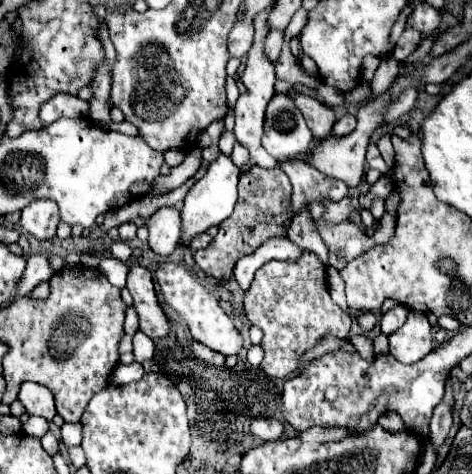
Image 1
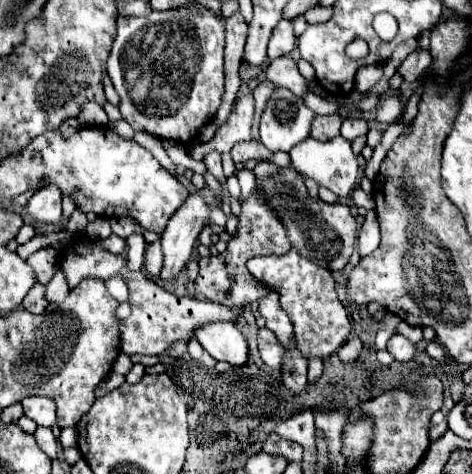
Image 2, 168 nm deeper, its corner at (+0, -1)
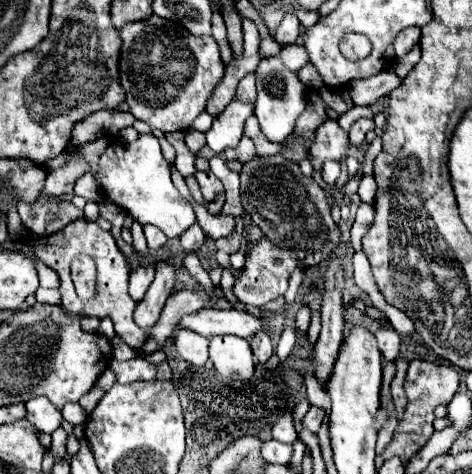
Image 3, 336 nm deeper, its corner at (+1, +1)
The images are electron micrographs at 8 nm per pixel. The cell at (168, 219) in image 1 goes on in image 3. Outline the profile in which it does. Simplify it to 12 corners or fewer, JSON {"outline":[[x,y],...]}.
{"outline":[[154,266],[130,274],[128,294],[140,302],[154,280]]}

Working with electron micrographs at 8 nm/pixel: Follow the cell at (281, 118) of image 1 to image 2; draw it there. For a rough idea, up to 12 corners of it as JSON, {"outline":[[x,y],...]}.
{"outline":[[277,90],[261,116],[261,142],[289,152],[309,136],[313,110]]}

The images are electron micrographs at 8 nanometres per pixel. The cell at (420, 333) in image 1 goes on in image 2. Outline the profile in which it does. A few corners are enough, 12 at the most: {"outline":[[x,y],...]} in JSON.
{"outline":[[403,334],[391,336],[389,352],[397,362],[415,356],[417,346]]}

